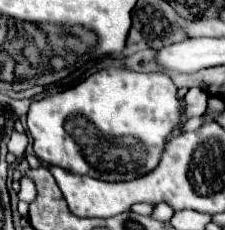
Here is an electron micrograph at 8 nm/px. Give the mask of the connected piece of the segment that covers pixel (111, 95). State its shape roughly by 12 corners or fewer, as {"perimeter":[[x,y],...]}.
{"perimeter":[[108,66],[32,102],[44,164],[106,182],[156,168],[184,104]]}

